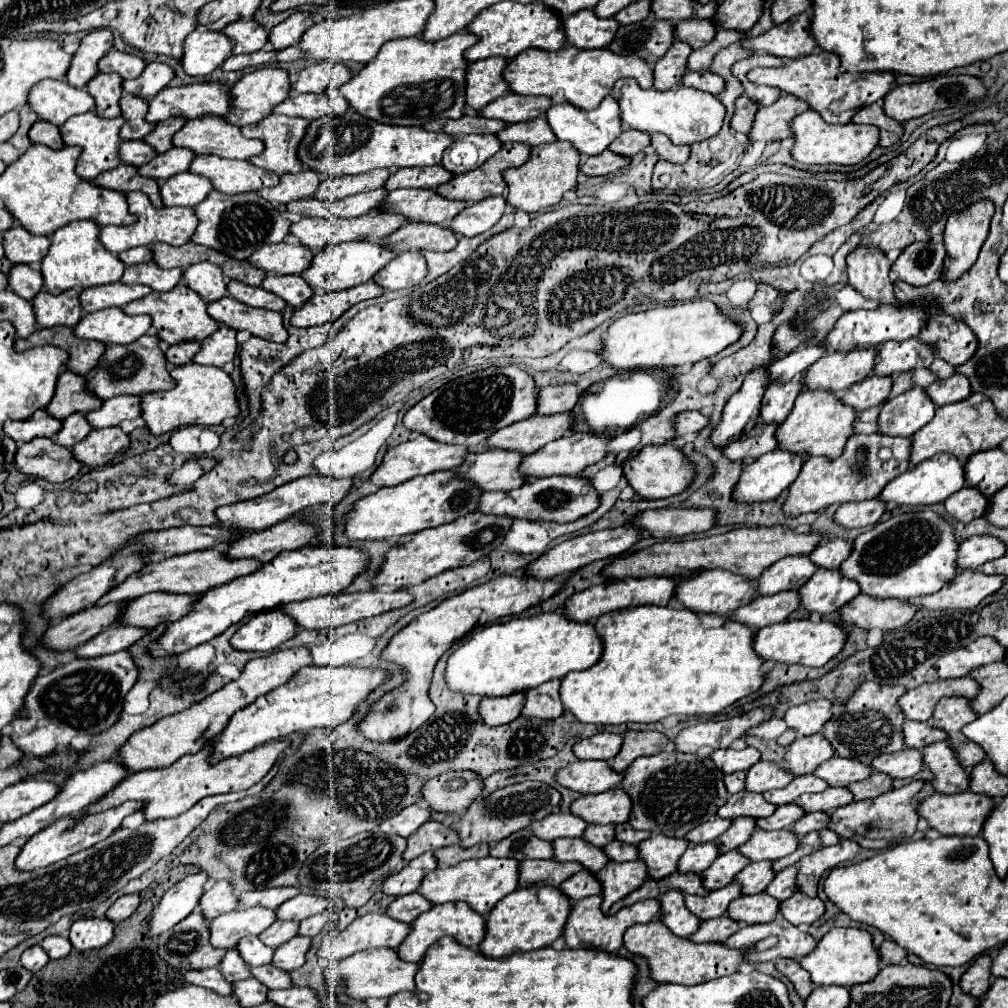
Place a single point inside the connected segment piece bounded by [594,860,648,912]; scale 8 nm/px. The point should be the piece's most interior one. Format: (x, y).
(617, 880)

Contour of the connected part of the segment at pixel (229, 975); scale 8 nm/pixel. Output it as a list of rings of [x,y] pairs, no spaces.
[[[228,950],[220,962],[220,972],[224,974],[224,978],[228,982],[236,982],[242,978],[250,976],[250,968],[246,966],[246,962],[240,958],[238,950]]]

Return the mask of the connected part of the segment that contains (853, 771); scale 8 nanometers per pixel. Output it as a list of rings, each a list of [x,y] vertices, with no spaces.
[[[834,756],[834,758],[822,762],[812,774],[826,780],[828,786],[848,786],[852,782],[868,778],[872,774],[872,768],[866,764],[860,764],[856,760]]]

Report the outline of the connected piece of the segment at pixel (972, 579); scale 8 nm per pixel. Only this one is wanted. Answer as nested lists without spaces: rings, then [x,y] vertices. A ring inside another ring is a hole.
[[[962,570],[958,572],[956,580],[952,580],[944,590],[924,596],[924,598],[914,598],[910,602],[922,604],[928,610],[946,610],[946,608],[956,608],[956,610],[968,610],[978,606],[986,596],[994,594],[1002,584],[1006,582],[1004,576],[988,576],[980,570]]]

